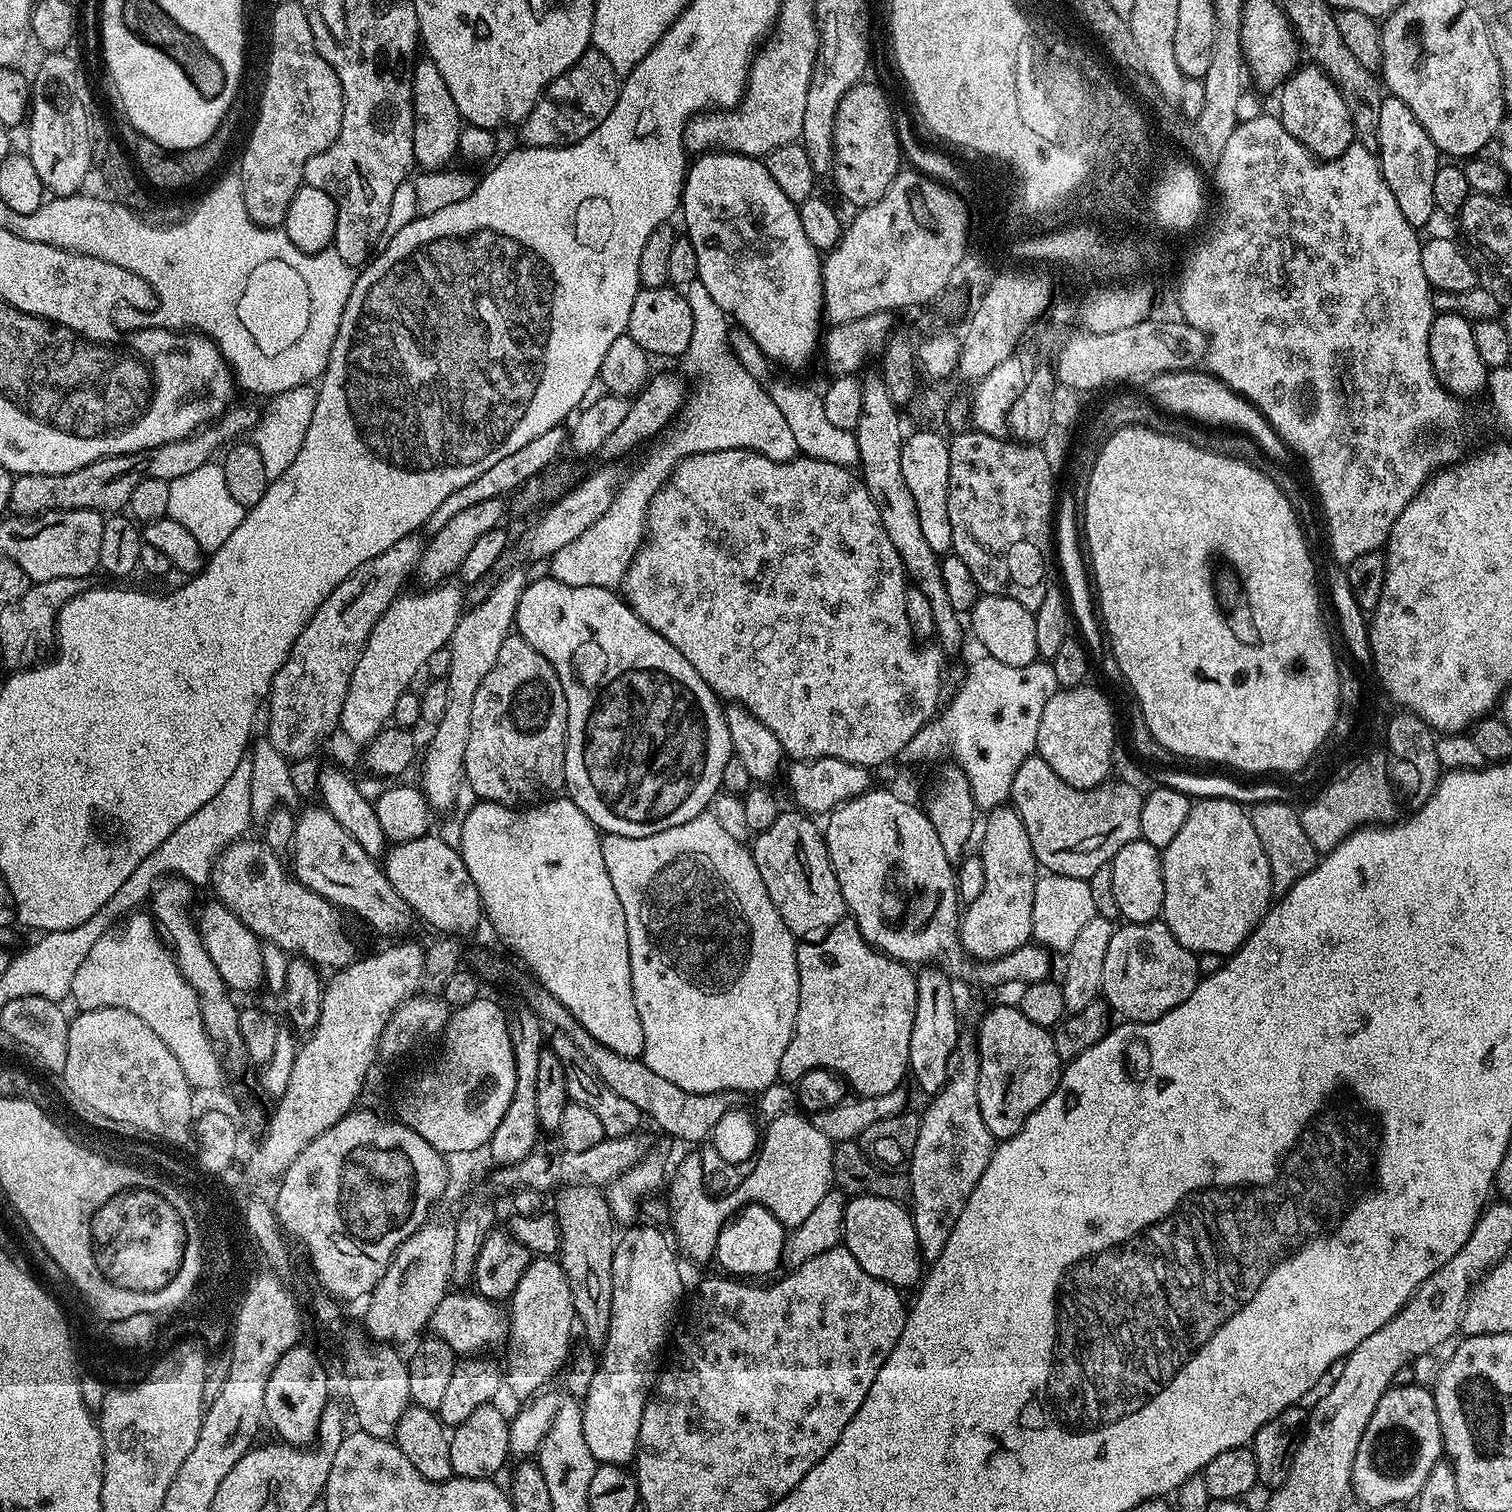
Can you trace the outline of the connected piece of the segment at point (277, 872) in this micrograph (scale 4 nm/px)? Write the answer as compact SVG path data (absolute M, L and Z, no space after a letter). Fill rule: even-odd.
M248 839L235 840L221 850L210 881L210 888L216 891L215 899L225 904L261 941L280 947L284 953L304 957L321 969L339 970L357 959L358 951L340 921L336 905L293 878L285 861L283 864L283 859L263 839Z

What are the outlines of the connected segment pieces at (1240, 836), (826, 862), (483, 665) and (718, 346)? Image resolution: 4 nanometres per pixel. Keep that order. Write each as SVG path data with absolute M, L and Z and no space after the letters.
M1197 799L1193 803L1190 814L1186 814L1186 822L1183 824L1182 830L1178 830L1174 842L1170 842L1170 846L1166 846L1162 850L1160 861L1162 862L1162 882L1164 883L1164 911L1162 913L1164 925L1170 930L1170 934L1174 934L1174 938L1178 938L1178 942L1182 942L1182 946L1186 946L1191 952L1197 954L1213 952L1227 957L1248 941L1248 935L1259 926L1260 920L1273 903L1272 875L1270 874L1270 862L1266 858L1266 850L1262 850L1262 842L1258 842L1258 833L1254 830L1254 822L1249 809L1243 804L1237 804L1235 800Z
M800 810L781 811L768 830L755 835L750 848L762 882L782 920L793 936L805 943L821 941L848 912L823 833L811 820Z
M523 567L510 569L473 608L471 605L461 615L458 626L454 626L454 634L448 641L446 711L431 729L432 737L428 740L428 753L425 756L423 753L422 756L422 764L424 760L422 791L428 799L428 805L437 813L446 811L455 802L460 784L462 788L466 742L470 742L470 713L474 707L474 694L478 694L482 678L486 678L494 662L498 662L498 650L502 650L502 642L506 642L506 638L513 631L518 602L529 582L527 571Z
M695 280L686 285L686 295L690 314L694 316L694 332L690 334L690 346L686 353L688 360L689 377L696 376L696 385L693 383L690 388L690 395L684 401L682 409L682 420L684 425L665 442L661 448L656 448L632 473L623 477L622 483L616 489L614 502L610 502L610 510L590 526L590 530L574 538L568 546L562 546L550 557L551 579L562 582L566 586L598 586L599 588L619 589L624 583L626 570L631 566L636 551L643 544L648 523L648 507L654 498L654 494L668 481L668 475L675 470L676 465L685 456L693 456L699 452L722 452L724 450L750 450L760 452L773 462L786 463L787 460L795 460L798 451L795 446L793 432L785 421L780 409L771 401L771 394L767 387L762 386L761 381L755 380L740 365L738 358L731 351L728 345L728 330L730 318L710 298L706 286L702 286L700 280Z

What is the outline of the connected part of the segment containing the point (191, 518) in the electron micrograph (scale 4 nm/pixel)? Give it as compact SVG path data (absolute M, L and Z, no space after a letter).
M218 462L203 464L193 473L169 481L170 495L167 506L169 519L182 523L205 553L211 554L226 542L241 525L246 509L236 502L227 489L223 465Z

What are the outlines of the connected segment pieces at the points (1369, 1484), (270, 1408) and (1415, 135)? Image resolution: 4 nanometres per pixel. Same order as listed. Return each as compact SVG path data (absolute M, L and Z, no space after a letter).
M1414 1383L1401 1388L1389 1388L1386 1394L1382 1394L1378 1406L1374 1406L1374 1414L1370 1414L1370 1422L1366 1422L1362 1430L1362 1442L1358 1442L1358 1450L1354 1454L1350 1492L1359 1503L1369 1509L1375 1510L1378 1507L1392 1505L1404 1506L1407 1500L1408 1503L1415 1501L1422 1486L1426 1486L1426 1478L1430 1478L1430 1470L1445 1455L1436 1400L1427 1387L1420 1387L1419 1383Z
M297 1346L286 1350L274 1366L266 1382L264 1418L267 1427L277 1432L285 1444L308 1446L316 1439L316 1431L322 1418L322 1410L330 1403L328 1396L328 1372L312 1348Z
M1391 94L1385 95L1380 107L1376 137L1380 169L1390 194L1394 194L1394 202L1398 202L1398 210L1402 210L1402 218L1412 228L1423 230L1437 215L1434 174L1440 169L1442 153L1434 146L1430 134L1426 134L1422 122L1414 118L1410 106Z

